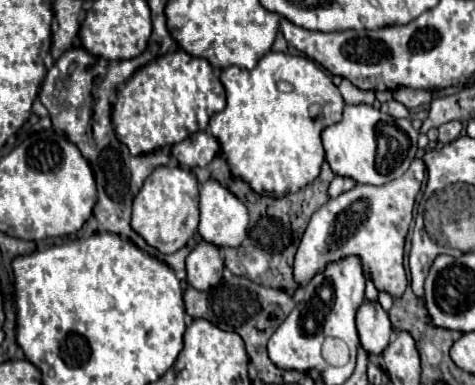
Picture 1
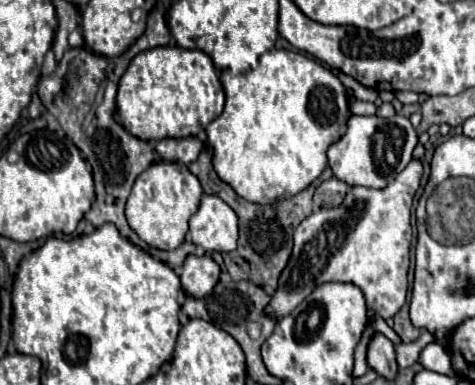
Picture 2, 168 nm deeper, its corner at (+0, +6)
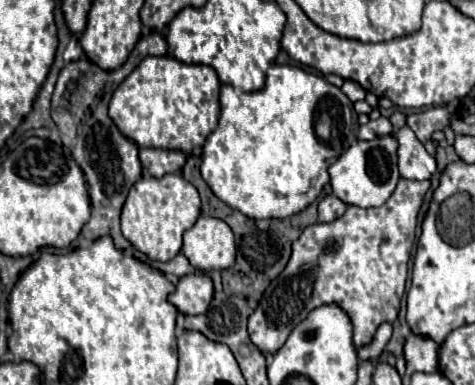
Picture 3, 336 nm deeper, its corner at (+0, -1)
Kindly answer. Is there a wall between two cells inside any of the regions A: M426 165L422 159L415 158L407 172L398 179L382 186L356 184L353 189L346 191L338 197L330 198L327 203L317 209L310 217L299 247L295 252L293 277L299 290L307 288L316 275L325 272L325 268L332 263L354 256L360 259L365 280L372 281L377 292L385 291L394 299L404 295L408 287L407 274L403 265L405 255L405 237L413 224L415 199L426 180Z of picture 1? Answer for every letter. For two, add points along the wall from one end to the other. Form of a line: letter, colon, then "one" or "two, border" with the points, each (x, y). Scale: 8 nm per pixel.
A: one

